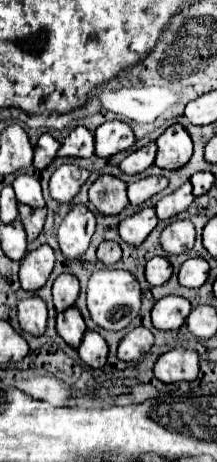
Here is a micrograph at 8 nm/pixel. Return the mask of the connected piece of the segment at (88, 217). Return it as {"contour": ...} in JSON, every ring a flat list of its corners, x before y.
{"contour":[[73,205,63,223,59,225,59,247,67,259,81,257,95,233,95,215,87,205]]}

